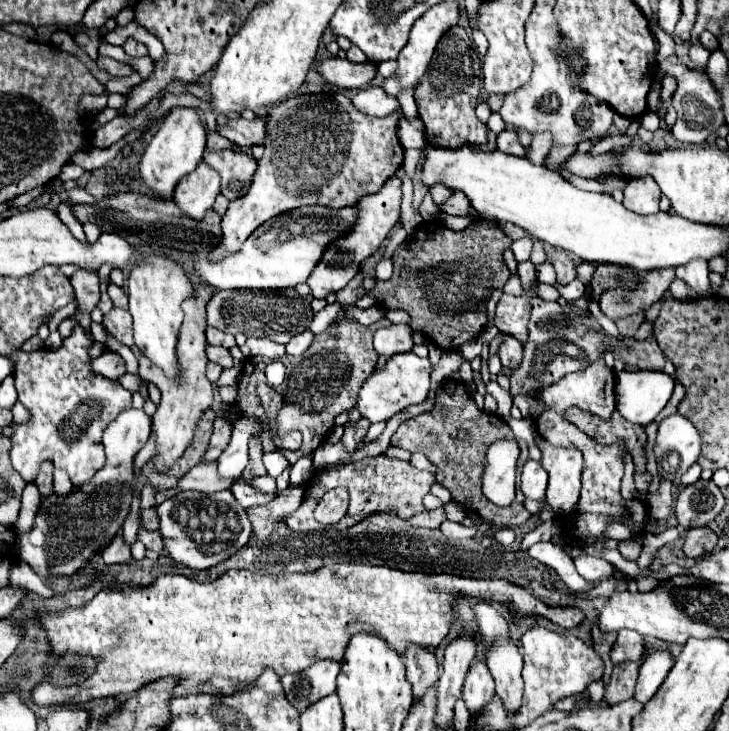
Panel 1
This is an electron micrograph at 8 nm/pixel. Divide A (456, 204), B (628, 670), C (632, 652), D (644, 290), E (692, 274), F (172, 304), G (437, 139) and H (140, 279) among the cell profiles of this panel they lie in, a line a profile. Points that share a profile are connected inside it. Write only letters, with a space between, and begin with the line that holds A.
A
B
C
D
E
F H
G

